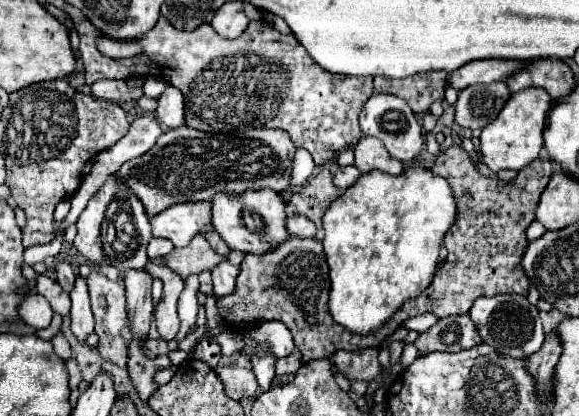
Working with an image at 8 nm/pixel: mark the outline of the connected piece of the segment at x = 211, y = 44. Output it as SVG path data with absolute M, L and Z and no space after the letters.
M78 17L74 21L76 31L80 35L80 57L84 61L84 73L86 73L86 83L92 85L98 79L132 79L132 77L156 77L162 79L174 87L178 87L184 95L186 101L186 113L184 119L188 127L200 129L200 131L214 131L214 133L224 133L224 131L238 131L240 127L278 127L284 129L294 147L304 147L310 151L314 157L316 165L324 165L330 159L334 159L340 151L348 149L350 145L356 145L358 139L362 137L358 117L364 107L364 103L378 93L392 93L404 99L414 113L428 113L430 105L434 101L444 101L444 89L446 89L446 75L444 71L434 71L428 75L412 75L406 79L388 79L388 77L376 77L380 83L386 79L386 87L376 89L374 77L352 77L352 75L334 75L324 71L308 53L306 49L298 43L298 39L290 35L276 33L278 29L270 27L266 21L250 21L248 29L238 37L238 39L224 39L220 37L208 23L196 27L194 31L180 31L168 23L168 19L158 19L156 25L144 33L138 39L132 39L128 43L140 43L142 53L130 59L112 59L106 57L98 51L96 43L98 39L106 39L86 17Z

